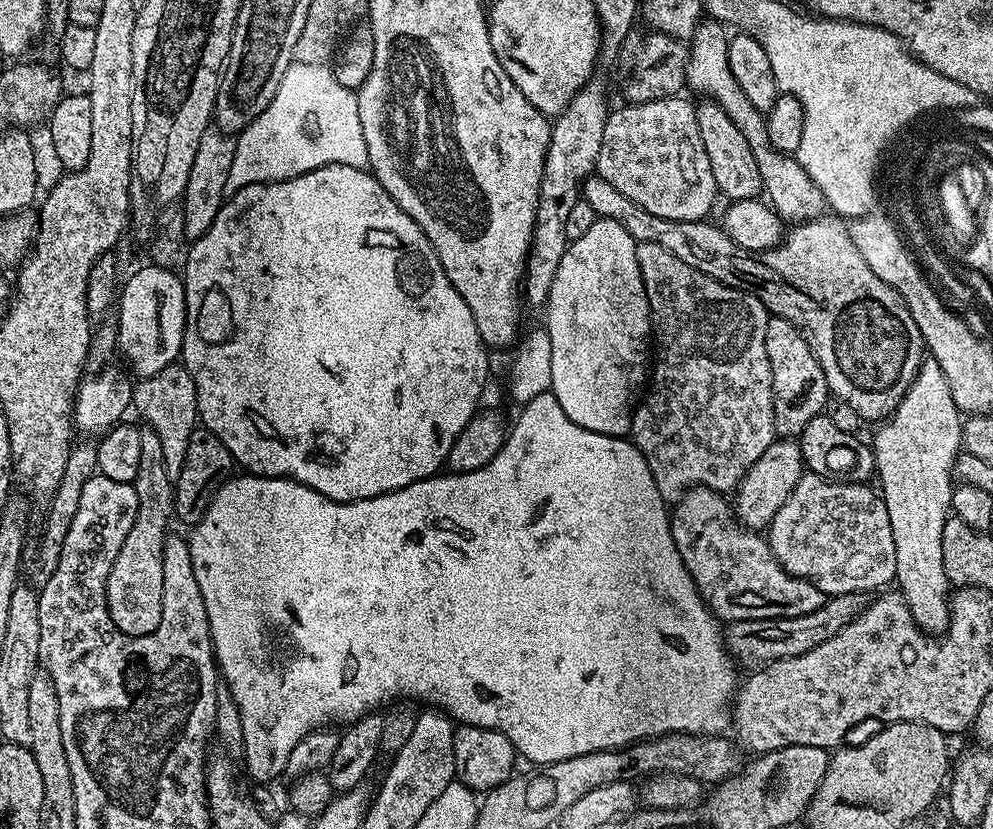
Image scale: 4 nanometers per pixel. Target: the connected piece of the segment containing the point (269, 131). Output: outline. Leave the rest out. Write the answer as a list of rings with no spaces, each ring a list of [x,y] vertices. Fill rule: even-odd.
[[[292,63],[286,74],[282,74],[270,106],[266,106],[235,141],[234,162],[230,165],[230,178],[226,178],[228,194],[251,184],[289,180],[327,164],[368,168],[356,92],[342,86],[327,63]]]

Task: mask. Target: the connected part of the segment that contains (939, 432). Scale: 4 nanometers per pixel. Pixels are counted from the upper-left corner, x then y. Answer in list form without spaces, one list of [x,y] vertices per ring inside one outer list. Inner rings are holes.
[[[936,360],[920,361],[918,374],[900,404],[877,428],[880,429],[870,440],[870,447],[876,456],[875,475],[878,480],[880,476],[878,488],[890,514],[890,530],[894,534],[895,583],[906,598],[916,625],[929,634],[943,634],[950,623],[950,585],[942,562],[942,530],[952,511],[953,469],[962,451],[962,413],[950,394],[950,382],[946,382],[946,374],[942,374],[942,366],[938,366]]]

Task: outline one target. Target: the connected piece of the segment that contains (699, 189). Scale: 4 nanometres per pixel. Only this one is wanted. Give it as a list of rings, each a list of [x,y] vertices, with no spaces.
[[[683,95],[671,96],[670,98],[662,98],[654,102],[646,102],[645,104],[629,104],[625,103],[624,108],[609,111],[608,121],[606,122],[606,130],[602,130],[602,144],[598,153],[595,175],[601,176],[606,182],[610,182],[610,186],[614,186],[614,190],[619,190],[621,194],[626,194],[626,198],[630,198],[630,202],[638,202],[638,206],[642,206],[646,210],[650,210],[650,214],[658,214],[658,218],[670,218],[671,220],[704,220],[710,213],[711,206],[714,203],[716,194],[716,183],[714,182],[714,170],[710,170],[710,158],[706,158],[706,146],[702,142],[702,134],[698,134],[698,118],[693,101],[684,100]]]

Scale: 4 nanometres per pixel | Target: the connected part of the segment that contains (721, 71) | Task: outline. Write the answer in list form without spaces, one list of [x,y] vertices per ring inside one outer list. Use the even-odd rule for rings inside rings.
[[[711,18],[705,19],[693,32],[688,50],[688,78],[686,81],[689,89],[693,88],[696,92],[701,92],[701,97],[718,102],[718,106],[722,106],[722,110],[726,110],[726,114],[742,134],[742,138],[746,138],[746,142],[750,142],[750,150],[754,154],[754,160],[758,164],[759,176],[763,180],[763,191],[769,200],[769,203],[781,216],[781,219],[792,223],[804,223],[807,220],[814,220],[823,215],[826,210],[826,201],[821,192],[821,188],[810,179],[801,164],[790,154],[777,154],[768,137],[768,125],[766,123],[765,113],[759,112],[754,106],[750,106],[750,101],[746,99],[746,94],[742,94],[742,86],[738,86],[737,79],[734,78],[733,71],[730,70],[730,54],[728,53],[729,33],[726,31],[725,25],[718,20]]]

